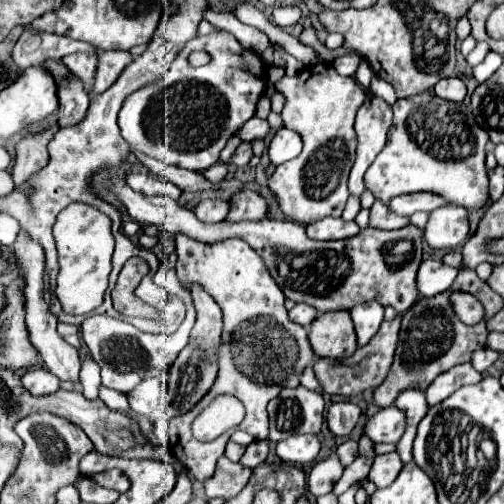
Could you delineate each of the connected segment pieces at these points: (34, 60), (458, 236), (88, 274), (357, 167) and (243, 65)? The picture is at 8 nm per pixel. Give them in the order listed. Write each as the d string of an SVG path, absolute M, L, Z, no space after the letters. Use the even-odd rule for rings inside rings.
M27 27L27 31L15 43L11 57L19 69L25 69L31 65L41 65L47 59L61 59L65 55L79 53L79 51L97 53L99 49L85 41L73 41L51 33L37 33L35 29Z
M445 205L429 213L429 221L423 229L425 241L433 249L457 249L469 235L467 209L457 205Z
M71 203L57 215L53 237L59 251L59 275L55 295L69 315L87 315L103 303L107 277L111 273L111 255L115 239L111 233L111 219L87 203Z
M369 95L365 103L357 111L355 119L355 133L357 133L357 159L353 163L351 175L349 175L349 191L353 195L361 195L365 189L363 175L369 169L369 165L375 161L379 151L383 149L387 127L391 127L391 107L375 97Z
M221 31L197 37L183 47L179 59L175 59L165 77L127 97L119 111L121 135L131 145L131 149L137 149L165 163L201 173L219 161L219 153L225 147L227 139L239 129L239 125L243 125L247 119L255 115L255 105L265 91L265 83L267 73L263 59L257 53L241 47L241 43L231 33ZM193 51L207 51L213 57L211 63L205 67L191 67L187 57Z

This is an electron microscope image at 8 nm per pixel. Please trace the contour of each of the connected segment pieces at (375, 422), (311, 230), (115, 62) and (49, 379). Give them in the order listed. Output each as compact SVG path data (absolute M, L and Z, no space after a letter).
M397 407L379 409L365 425L363 433L373 443L397 443L403 435L403 413Z
M325 217L325 219L319 219L311 225L307 225L307 235L311 239L321 239L321 241L349 239L349 237L355 237L359 231L361 229L355 221L343 221L343 219L335 219L335 217Z
M101 51L95 85L93 85L93 95L107 91L129 63L131 63L131 53L127 53L127 51Z
M29 369L23 377L21 377L21 385L35 397L39 395L49 395L55 393L59 389L59 379L55 375L51 375L45 369Z

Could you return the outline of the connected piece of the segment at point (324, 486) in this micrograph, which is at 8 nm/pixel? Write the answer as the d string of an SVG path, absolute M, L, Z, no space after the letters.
M331 455L325 461L315 463L315 467L311 469L307 477L309 493L313 493L315 497L331 493L333 485L341 479L341 475L343 475L343 465L339 463L339 459L335 459L335 455Z

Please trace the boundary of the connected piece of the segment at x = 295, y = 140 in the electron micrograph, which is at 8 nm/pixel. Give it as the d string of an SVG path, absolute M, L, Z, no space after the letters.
M281 127L275 137L271 139L269 143L269 159L271 163L277 167L289 159L295 159L299 153L301 153L301 137L299 133L287 129L287 127Z

